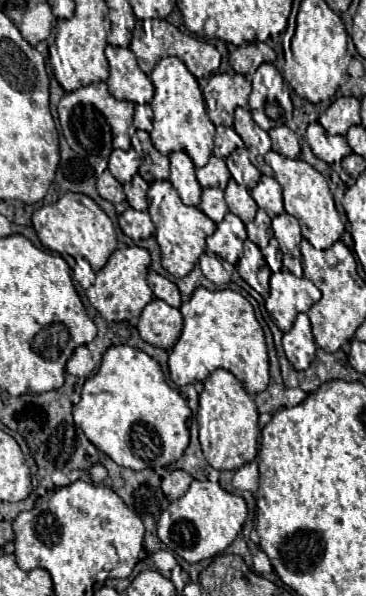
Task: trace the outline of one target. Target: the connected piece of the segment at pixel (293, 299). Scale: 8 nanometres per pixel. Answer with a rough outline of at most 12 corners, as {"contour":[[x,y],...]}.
{"contour":[[289,271],[271,275],[265,309],[285,333],[321,299]]}

